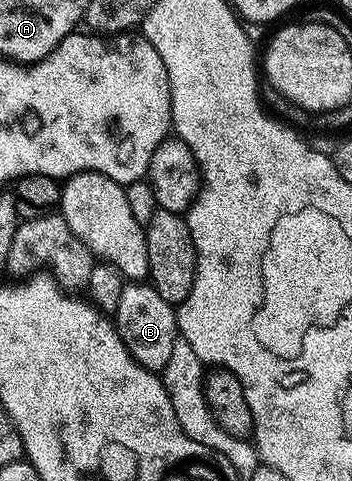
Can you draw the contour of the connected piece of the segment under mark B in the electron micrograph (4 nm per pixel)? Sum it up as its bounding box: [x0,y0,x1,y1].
[115,282,179,374]

